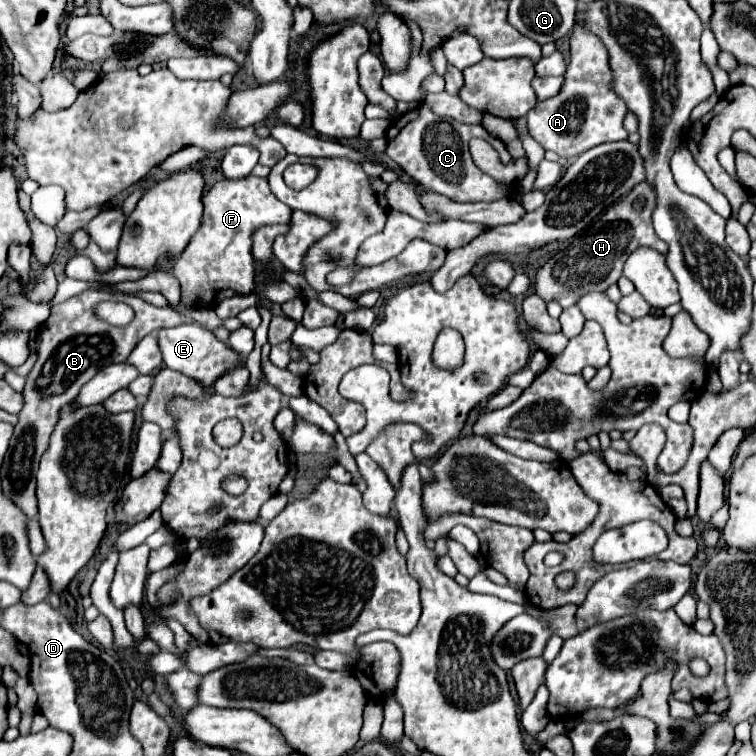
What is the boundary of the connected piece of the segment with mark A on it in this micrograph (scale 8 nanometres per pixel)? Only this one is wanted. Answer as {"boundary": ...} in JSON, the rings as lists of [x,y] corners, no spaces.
{"boundary":[[[575,23],[569,43],[571,61],[561,91],[551,99],[539,101],[527,115],[529,135],[543,149],[555,151],[559,157],[565,159],[573,159],[583,151],[607,141],[623,141],[629,135],[623,127],[627,105],[613,89],[613,73],[609,67],[607,47],[581,23]]]}

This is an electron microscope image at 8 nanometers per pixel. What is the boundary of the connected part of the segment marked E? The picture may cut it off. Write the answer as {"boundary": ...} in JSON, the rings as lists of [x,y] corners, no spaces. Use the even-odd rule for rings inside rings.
{"boundary":[[[197,323],[179,325],[173,329],[161,329],[157,333],[157,337],[159,337],[161,353],[163,353],[163,363],[173,371],[179,371],[179,373],[183,373],[195,381],[201,381],[199,385],[203,389],[211,389],[221,375],[225,375],[231,369],[245,365],[245,359],[237,351],[227,347],[223,341],[219,341],[215,337],[215,333],[203,329]]]}

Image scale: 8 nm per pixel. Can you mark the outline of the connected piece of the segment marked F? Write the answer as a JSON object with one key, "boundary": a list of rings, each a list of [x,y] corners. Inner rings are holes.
{"boundary":[[[255,175],[237,181],[217,181],[203,195],[203,207],[207,207],[207,217],[201,223],[201,231],[191,237],[171,269],[181,283],[181,303],[187,309],[213,309],[219,299],[253,293],[257,269],[251,253],[251,237],[261,225],[289,223],[293,212],[275,199],[267,178]]]}

